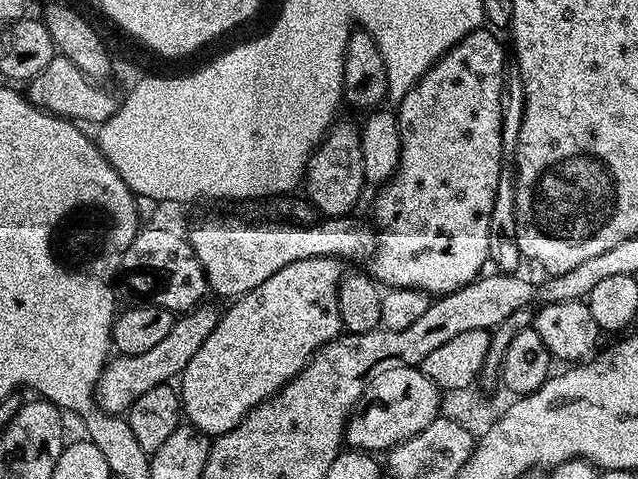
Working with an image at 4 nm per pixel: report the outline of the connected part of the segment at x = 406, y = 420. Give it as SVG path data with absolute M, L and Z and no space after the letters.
M418 367L388 369L380 373L380 377L372 377L364 396L364 406L355 410L346 422L345 442L351 448L367 453L389 452L397 443L428 429L428 425L439 418L441 405L439 387Z

